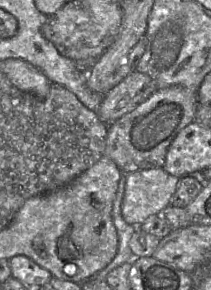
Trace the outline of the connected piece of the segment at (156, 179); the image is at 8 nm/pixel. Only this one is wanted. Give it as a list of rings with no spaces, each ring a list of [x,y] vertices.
[[[162,168],[126,174],[122,215],[128,224],[139,227],[149,217],[162,214],[170,206],[179,178]]]

